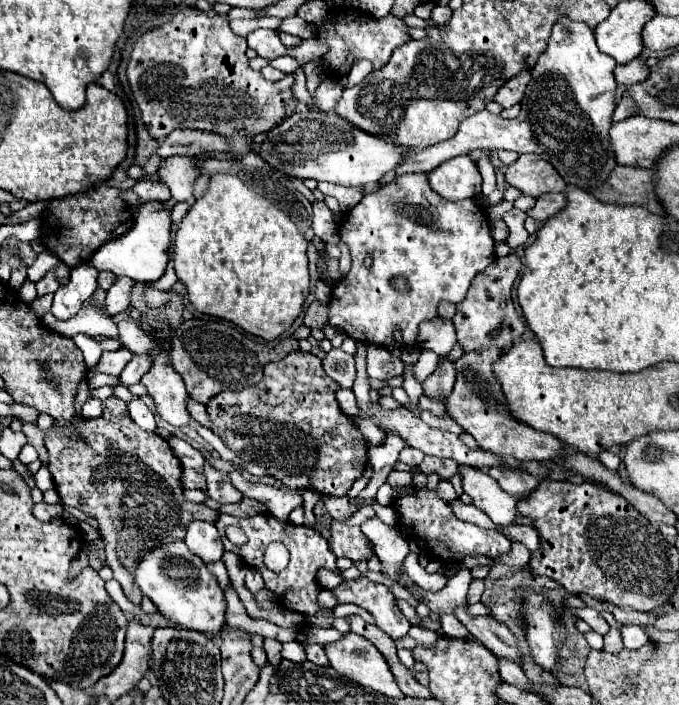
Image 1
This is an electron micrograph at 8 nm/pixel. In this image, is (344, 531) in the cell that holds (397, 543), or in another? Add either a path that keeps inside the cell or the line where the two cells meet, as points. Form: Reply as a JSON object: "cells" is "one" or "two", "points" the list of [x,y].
{"cells":"two","points":[[375,555],[374,545],[364,536],[361,525],[366,520],[377,516]]}

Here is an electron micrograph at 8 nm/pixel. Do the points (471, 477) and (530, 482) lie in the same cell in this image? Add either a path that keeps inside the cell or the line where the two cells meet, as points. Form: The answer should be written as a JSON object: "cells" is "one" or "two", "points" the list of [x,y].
{"cells":"two","points":[[488,472],[508,494],[517,499]]}

